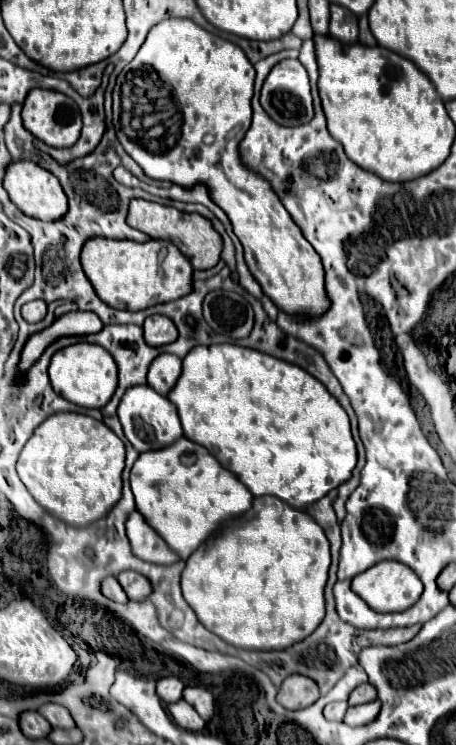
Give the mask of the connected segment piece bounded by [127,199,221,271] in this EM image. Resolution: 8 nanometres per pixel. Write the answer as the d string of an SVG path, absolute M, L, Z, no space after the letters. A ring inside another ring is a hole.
M133 199L129 205L129 215L127 215L127 223L143 233L147 233L151 239L169 239L175 243L181 243L181 253L189 259L189 263L193 265L195 271L203 271L203 269L211 269L219 263L219 255L221 255L221 235L213 229L211 221L205 219L199 213L187 215L181 213L173 207L163 207L159 203L151 203L145 199Z

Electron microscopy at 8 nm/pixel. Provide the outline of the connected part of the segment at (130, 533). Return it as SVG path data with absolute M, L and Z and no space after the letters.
M133 511L127 519L127 537L131 541L133 553L143 561L151 561L157 565L179 561L179 555L171 551L163 539L159 539L159 535L147 525L139 511Z

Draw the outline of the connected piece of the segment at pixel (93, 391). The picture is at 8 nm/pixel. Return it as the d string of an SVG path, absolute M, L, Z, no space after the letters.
M75 343L69 347L59 349L49 365L49 377L53 389L67 401L87 407L87 409L101 409L109 403L117 389L117 363L115 359L101 347L91 343Z

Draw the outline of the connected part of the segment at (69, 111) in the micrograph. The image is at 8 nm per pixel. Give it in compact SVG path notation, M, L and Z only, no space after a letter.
M33 89L23 103L23 125L29 133L51 147L71 147L81 135L81 111L71 97L59 91Z

